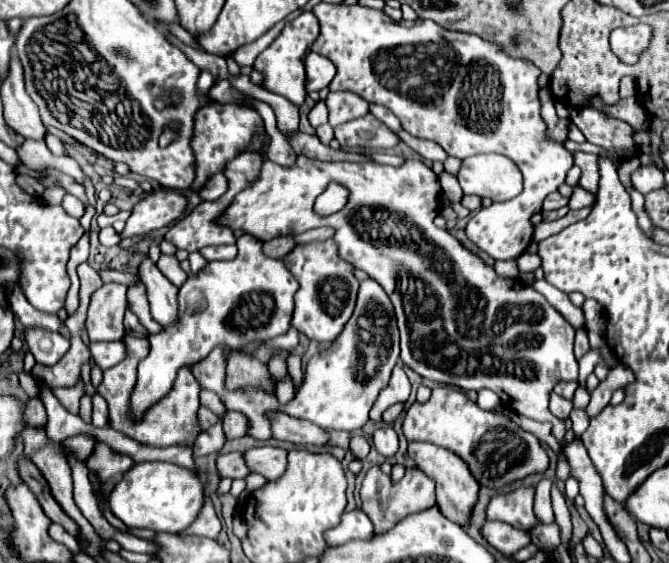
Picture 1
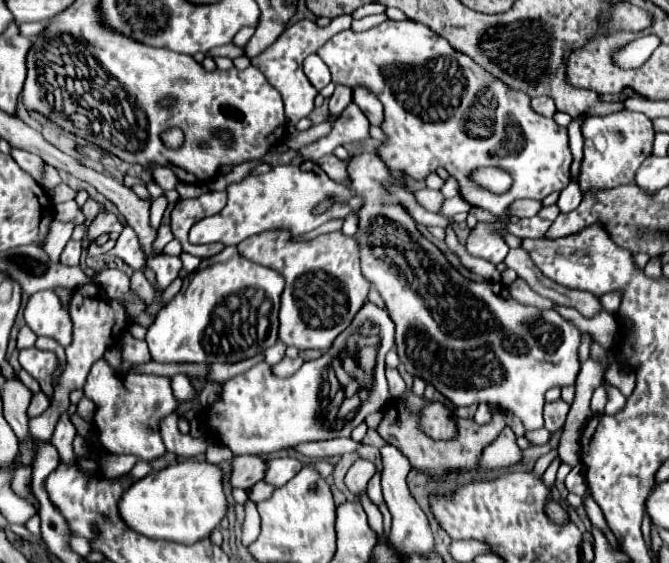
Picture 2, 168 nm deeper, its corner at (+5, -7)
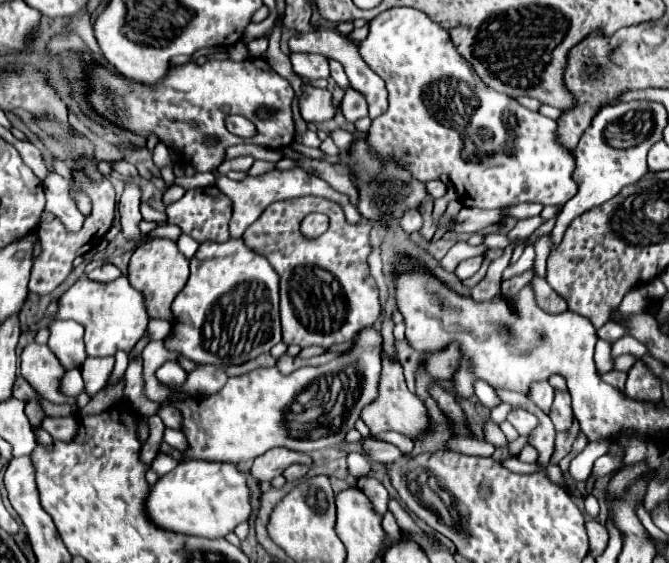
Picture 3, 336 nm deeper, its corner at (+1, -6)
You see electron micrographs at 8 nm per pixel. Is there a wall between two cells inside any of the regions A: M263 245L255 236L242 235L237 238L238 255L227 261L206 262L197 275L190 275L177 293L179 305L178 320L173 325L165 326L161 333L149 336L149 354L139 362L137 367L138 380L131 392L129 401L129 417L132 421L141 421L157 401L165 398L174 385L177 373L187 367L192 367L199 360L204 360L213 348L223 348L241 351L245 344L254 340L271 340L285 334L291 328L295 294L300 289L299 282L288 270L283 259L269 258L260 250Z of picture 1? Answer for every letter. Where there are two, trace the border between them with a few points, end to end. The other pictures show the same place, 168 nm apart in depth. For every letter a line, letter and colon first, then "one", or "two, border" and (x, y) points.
A: one

